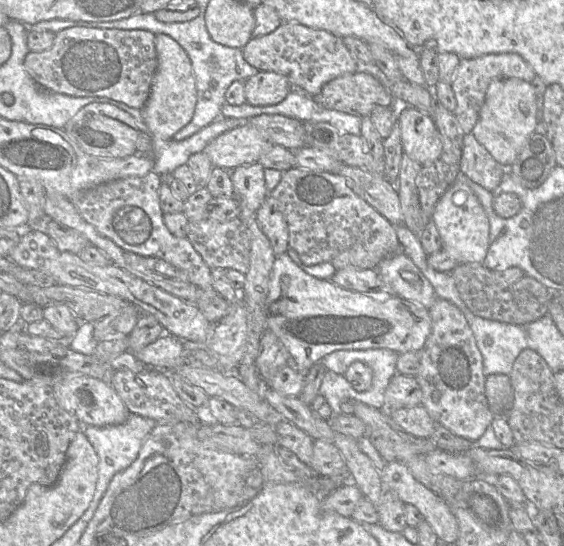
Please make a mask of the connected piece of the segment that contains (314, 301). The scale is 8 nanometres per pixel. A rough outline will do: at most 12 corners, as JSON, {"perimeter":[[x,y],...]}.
{"perimeter":[[276,257],[266,329],[306,376],[337,350],[419,351],[429,309]]}

